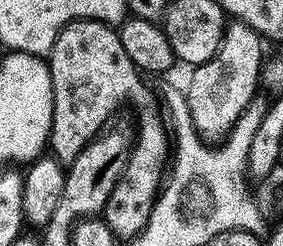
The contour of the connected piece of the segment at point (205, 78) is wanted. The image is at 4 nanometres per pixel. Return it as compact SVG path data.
M229 22L214 59L191 70L192 75L184 90L193 125L204 142L218 143L224 140L249 103L255 100L263 72L262 44L263 38L248 24Z

